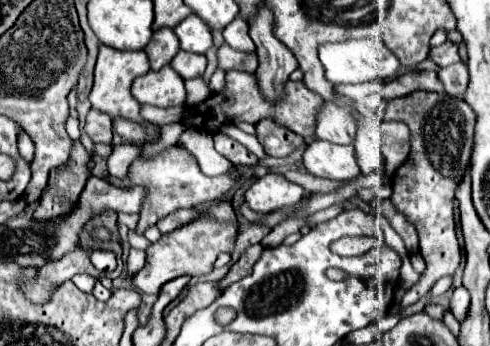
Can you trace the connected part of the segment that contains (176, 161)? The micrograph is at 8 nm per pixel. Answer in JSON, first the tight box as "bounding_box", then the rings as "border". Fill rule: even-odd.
{"bounding_box":[108,146,240,232],"border":[[[170,146],[164,152],[160,152],[158,156],[152,158],[138,158],[130,164],[128,174],[124,178],[116,178],[116,176],[108,176],[108,182],[118,184],[122,188],[130,188],[130,186],[142,186],[146,190],[146,200],[142,202],[140,208],[140,222],[136,232],[144,232],[148,226],[156,224],[160,218],[164,218],[166,214],[178,210],[178,208],[194,208],[194,206],[208,206],[214,202],[222,202],[228,198],[230,190],[234,188],[236,178],[240,176],[240,172],[236,170],[236,166],[232,166],[226,174],[210,178],[206,176],[196,158],[184,150],[182,146]]]}

